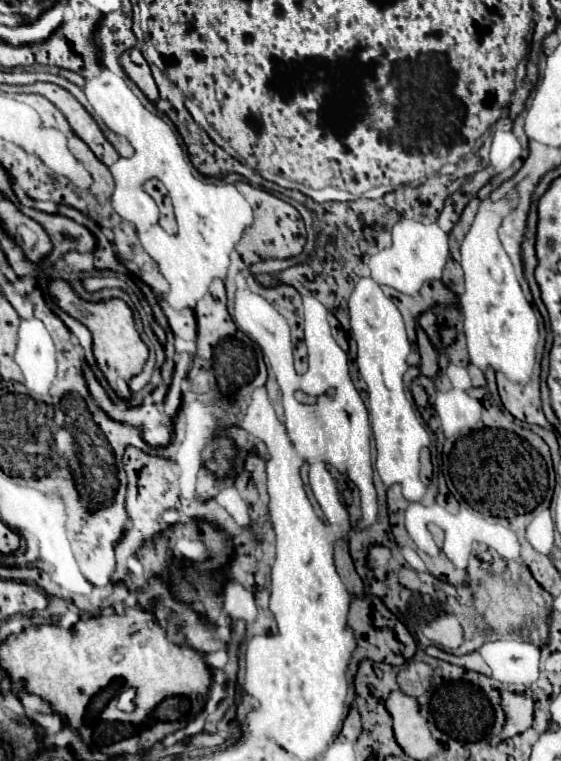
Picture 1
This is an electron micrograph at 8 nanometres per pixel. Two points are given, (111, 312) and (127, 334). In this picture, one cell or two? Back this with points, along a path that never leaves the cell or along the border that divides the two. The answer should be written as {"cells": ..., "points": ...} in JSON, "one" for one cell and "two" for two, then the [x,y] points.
{"cells":"one","points":[[123,323]]}

